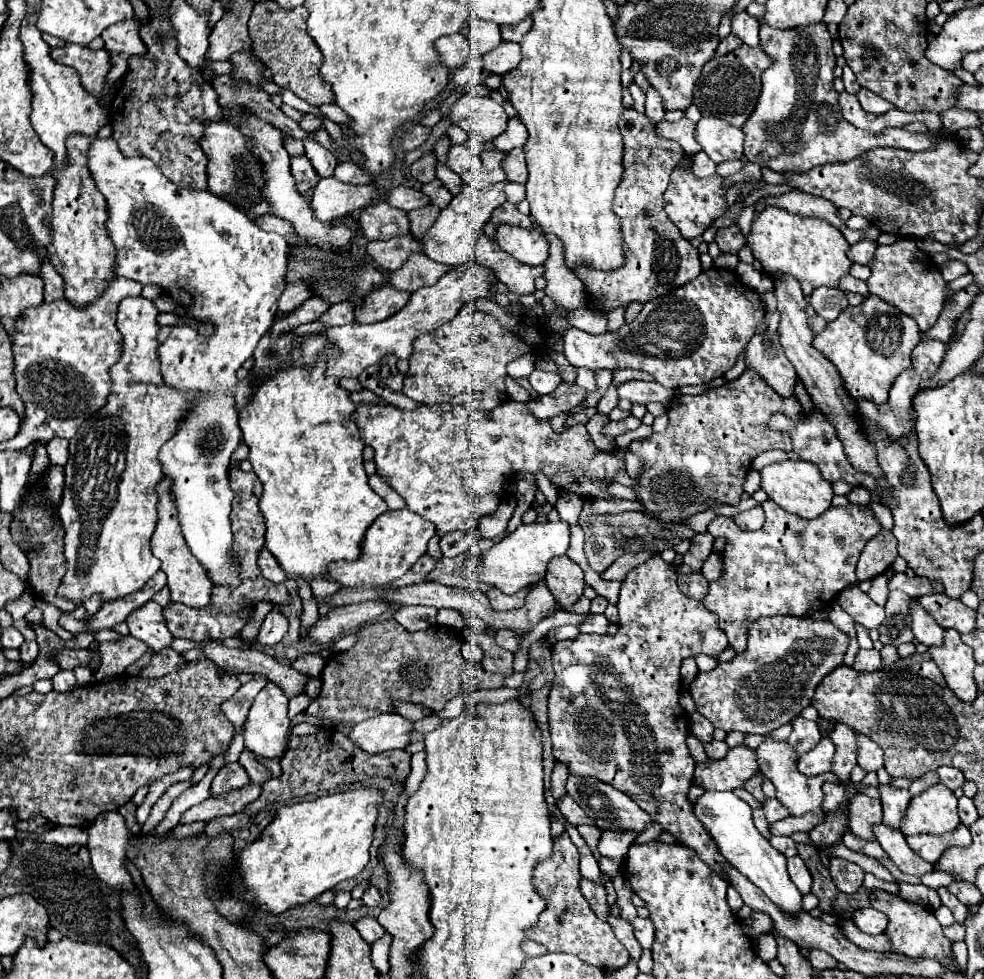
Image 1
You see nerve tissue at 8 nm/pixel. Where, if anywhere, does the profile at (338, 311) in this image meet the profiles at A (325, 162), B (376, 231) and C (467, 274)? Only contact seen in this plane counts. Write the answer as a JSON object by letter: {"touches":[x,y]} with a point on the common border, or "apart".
{"A":"apart","B":"apart","C":{"touches":[342,325]}}

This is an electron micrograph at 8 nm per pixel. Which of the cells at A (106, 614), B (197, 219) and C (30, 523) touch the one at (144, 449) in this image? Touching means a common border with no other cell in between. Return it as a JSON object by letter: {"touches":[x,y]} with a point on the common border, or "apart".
{"A":{"touches":[133,592]},"B":{"touches":[181,418]},"C":{"touches":[63,542]}}

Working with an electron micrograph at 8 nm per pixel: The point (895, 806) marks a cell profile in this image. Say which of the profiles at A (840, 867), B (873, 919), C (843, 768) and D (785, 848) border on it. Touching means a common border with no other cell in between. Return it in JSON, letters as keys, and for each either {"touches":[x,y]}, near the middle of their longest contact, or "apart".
{"A":"apart","B":"apart","C":"apart","D":"apart"}

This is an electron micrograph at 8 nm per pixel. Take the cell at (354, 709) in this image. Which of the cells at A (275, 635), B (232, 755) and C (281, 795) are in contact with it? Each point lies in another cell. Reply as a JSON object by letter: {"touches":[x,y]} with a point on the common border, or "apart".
{"A":"apart","B":"apart","C":{"touches":[328,728]}}

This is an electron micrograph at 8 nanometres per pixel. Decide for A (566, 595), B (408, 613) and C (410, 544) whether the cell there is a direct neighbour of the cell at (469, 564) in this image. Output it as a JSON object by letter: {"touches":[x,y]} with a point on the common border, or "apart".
{"A":{"touches":[548,563]},"B":"apart","C":"apart"}

